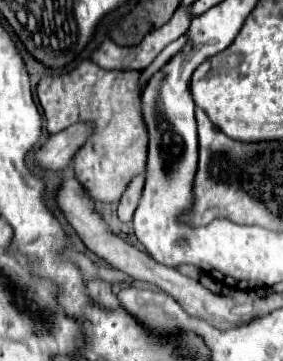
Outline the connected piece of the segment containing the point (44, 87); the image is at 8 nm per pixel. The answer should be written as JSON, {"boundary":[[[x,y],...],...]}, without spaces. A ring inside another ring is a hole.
{"boundary":[[[83,61],[67,75],[43,77],[37,85],[37,97],[45,111],[47,131],[59,133],[77,121],[93,121],[95,131],[73,157],[75,175],[95,201],[117,203],[131,179],[145,173],[147,167],[147,125],[141,115],[139,71],[107,71],[93,61]]]}

